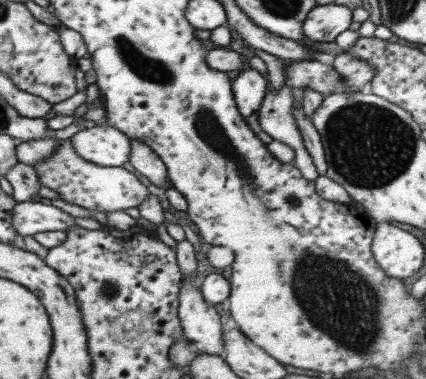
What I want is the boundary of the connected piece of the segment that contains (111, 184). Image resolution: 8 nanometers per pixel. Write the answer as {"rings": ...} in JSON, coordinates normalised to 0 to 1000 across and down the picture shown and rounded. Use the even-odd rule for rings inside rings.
{"rings":[[[160,367],[138,372],[141,383],[129,404],[77,443],[94,488],[129,504],[148,533],[185,541],[218,559],[256,559],[303,546],[322,549],[322,541],[347,525],[345,496],[315,459],[286,441],[235,441],[197,425],[190,412],[171,401]]]}

